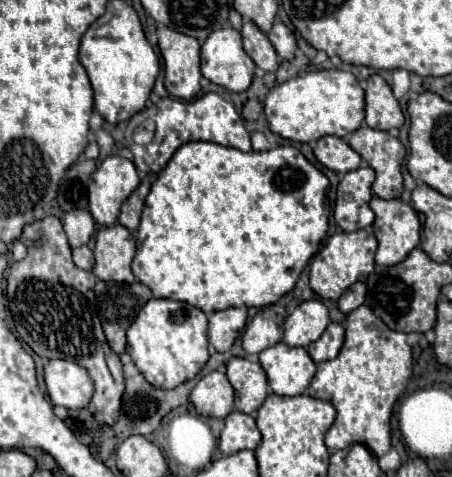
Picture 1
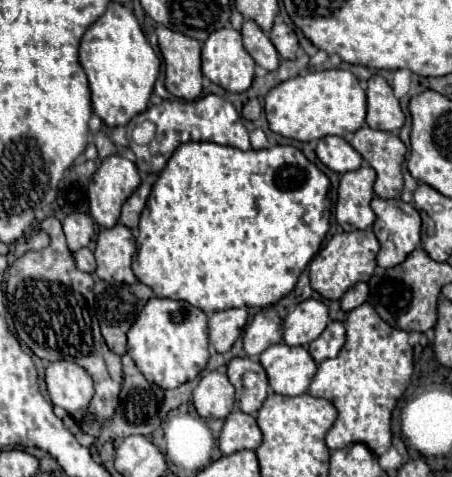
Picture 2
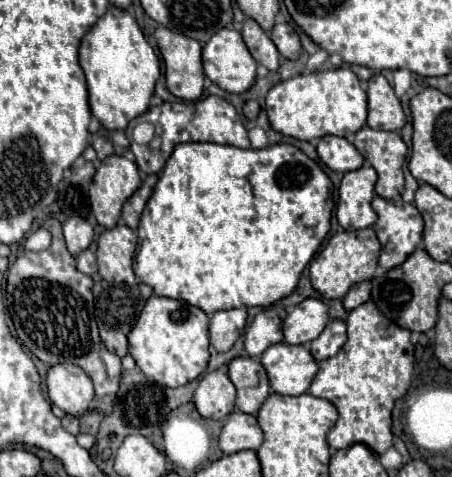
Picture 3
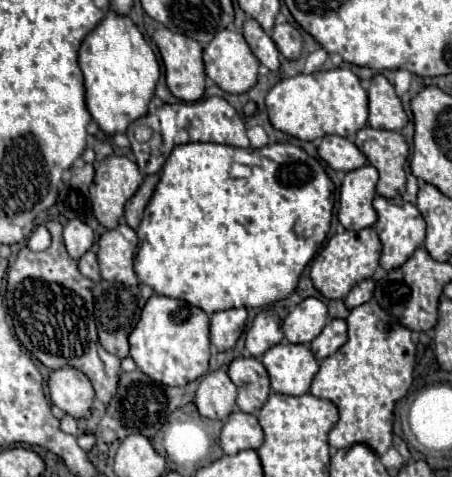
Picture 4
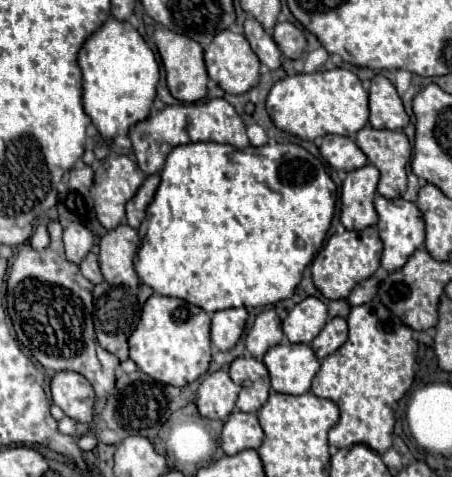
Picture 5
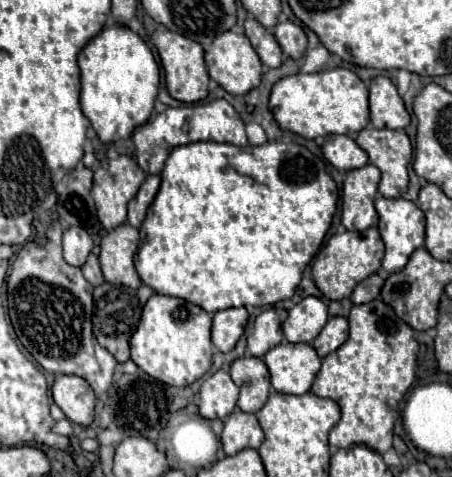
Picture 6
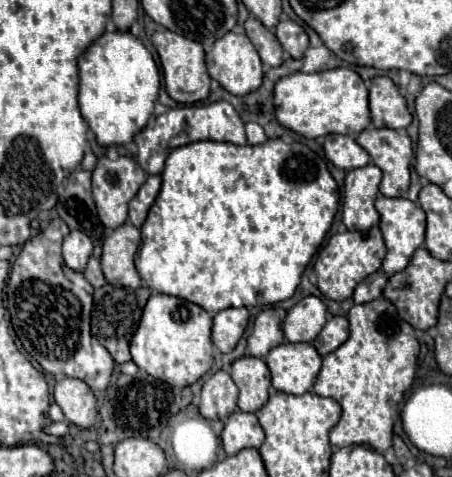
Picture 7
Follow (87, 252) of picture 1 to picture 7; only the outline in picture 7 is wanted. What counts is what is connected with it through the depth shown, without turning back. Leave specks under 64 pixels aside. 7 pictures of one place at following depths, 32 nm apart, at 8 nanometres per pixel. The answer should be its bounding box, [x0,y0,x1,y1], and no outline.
[84,256,106,288]

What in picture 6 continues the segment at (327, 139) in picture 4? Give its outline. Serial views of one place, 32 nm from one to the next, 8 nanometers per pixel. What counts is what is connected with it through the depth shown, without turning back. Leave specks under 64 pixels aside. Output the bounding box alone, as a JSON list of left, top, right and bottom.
[322,134,368,170]

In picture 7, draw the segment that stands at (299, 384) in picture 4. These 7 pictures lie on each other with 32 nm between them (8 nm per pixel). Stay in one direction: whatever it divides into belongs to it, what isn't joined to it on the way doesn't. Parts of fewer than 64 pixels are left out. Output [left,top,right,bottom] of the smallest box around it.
[266,342,320,394]

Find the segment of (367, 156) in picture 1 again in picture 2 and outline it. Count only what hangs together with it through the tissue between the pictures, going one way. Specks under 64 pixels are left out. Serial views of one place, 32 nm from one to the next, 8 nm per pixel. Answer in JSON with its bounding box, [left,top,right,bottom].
[350,126,406,198]

